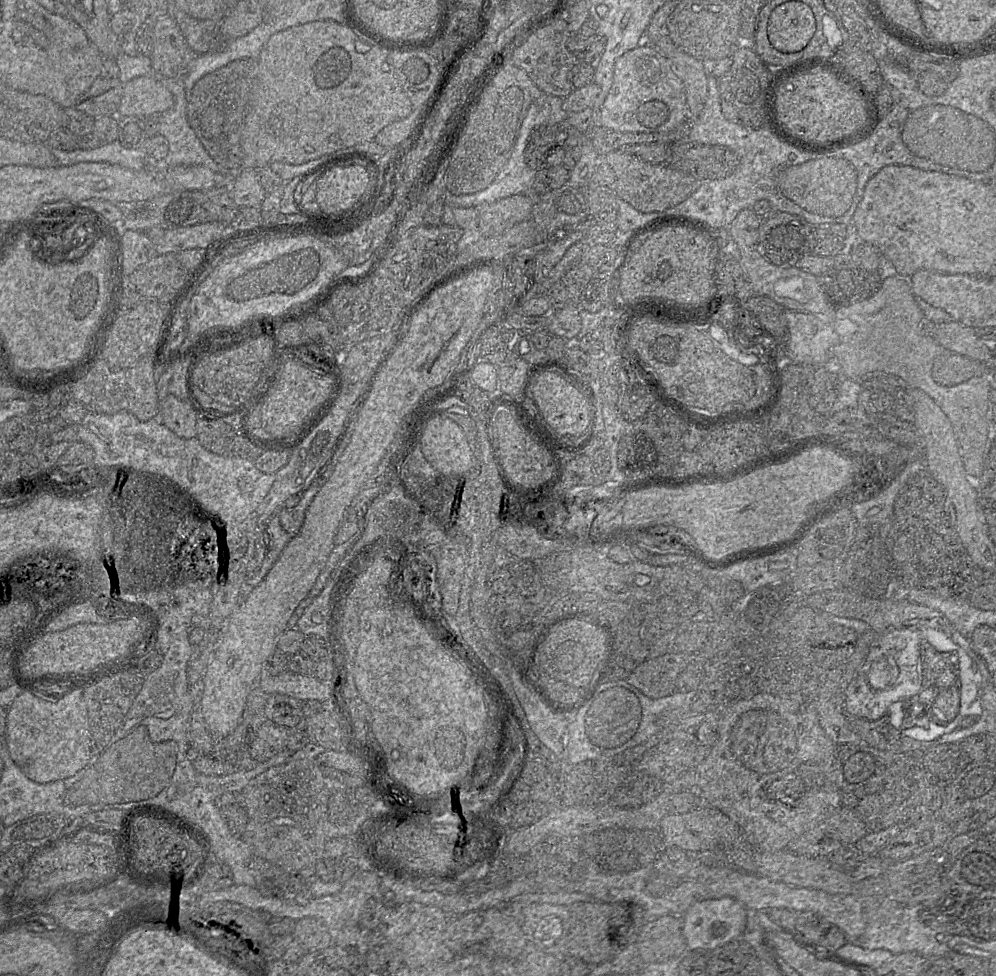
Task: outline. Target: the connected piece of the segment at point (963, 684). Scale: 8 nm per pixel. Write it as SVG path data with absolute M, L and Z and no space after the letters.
M958 649L953 654L958 658L957 679L960 689L960 708L951 722L948 719L942 721L941 725L952 725L956 722L958 729L965 729L975 724L980 718L980 675L976 664L964 650Z

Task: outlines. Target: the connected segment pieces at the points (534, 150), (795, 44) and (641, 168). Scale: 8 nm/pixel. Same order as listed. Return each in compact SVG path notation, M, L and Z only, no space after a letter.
M568 121L556 123L554 125L542 125L539 128L535 128L528 139L528 144L525 150L526 163L531 168L536 170L543 170L550 167L562 165L565 153L568 149L579 148L580 156L581 156L581 149L582 149L583 143L584 143L584 133L579 131L577 128L571 125Z
M787 1L777 6L768 19L768 38L782 53L803 50L816 31L812 9L799 1Z
M612 151L602 158L615 173L614 192L617 197L643 213L662 212L686 200L698 187L694 177L665 164L655 164L624 151Z

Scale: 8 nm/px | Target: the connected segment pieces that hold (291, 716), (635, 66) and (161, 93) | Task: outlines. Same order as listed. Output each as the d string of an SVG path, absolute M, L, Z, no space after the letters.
M271 694L264 707L264 717L288 729L295 728L302 716L301 701L284 694Z
M638 45L616 60L612 86L599 109L599 125L617 132L658 133L675 129L686 121L684 84L654 45Z
M138 76L124 84L117 117L143 119L151 114L161 114L173 104L174 97L162 82L151 76Z

